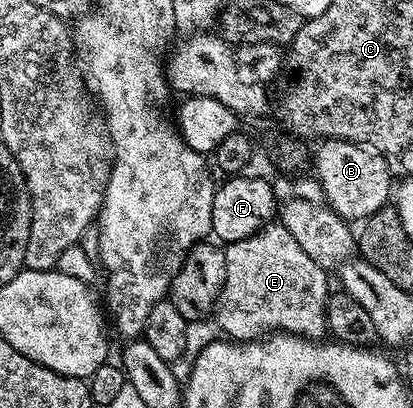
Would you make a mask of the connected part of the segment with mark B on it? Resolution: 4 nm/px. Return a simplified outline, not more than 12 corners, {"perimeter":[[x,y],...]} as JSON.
{"perimeter":[[341,138],[311,166],[324,201],[349,224],[390,201],[389,165]]}

